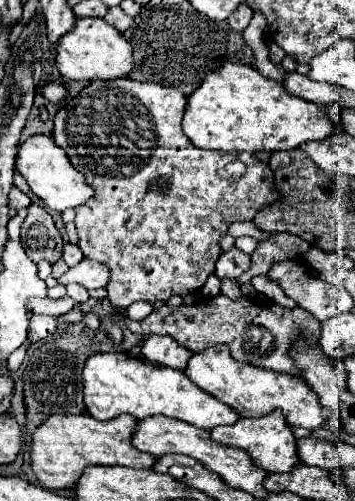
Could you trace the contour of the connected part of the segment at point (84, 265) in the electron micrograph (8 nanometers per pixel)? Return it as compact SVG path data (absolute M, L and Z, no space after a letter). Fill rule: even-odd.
M82 259L78 265L68 269L68 273L62 275L62 279L58 281L62 285L78 283L84 285L86 289L96 289L108 285L108 275L110 275L110 267L104 267L102 263L92 263L90 259Z

